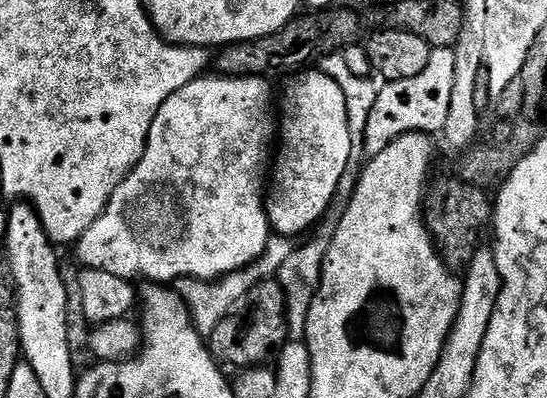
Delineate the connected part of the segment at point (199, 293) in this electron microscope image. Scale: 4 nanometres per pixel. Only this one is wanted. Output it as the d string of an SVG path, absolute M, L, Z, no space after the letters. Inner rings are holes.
M271 236L263 253L250 266L236 271L233 275L225 275L217 281L205 281L196 279L177 280L174 287L181 300L187 305L192 325L202 337L208 337L214 327L220 321L229 316L234 307L247 298L247 295L254 285L264 282L267 279L275 278L286 263L290 253L295 250L293 240L287 236Z

